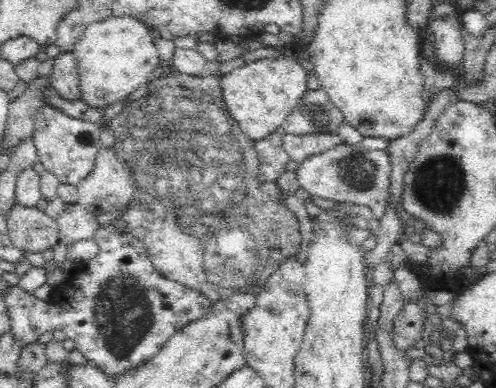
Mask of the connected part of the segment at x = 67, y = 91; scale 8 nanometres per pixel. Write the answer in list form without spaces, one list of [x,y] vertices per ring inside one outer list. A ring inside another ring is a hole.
[[[72,52],[59,53],[55,57],[52,72],[48,76],[50,85],[63,99],[80,99],[78,67]]]

